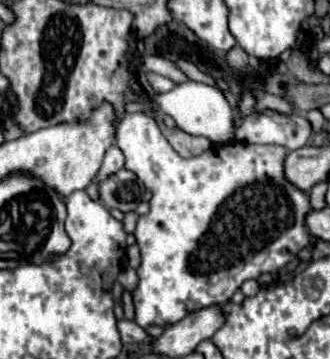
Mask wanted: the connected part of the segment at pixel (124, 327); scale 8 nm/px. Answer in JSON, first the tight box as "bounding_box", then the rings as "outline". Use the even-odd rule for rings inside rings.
{"bounding_box":[118,319,150,343],"outline":[[[120,319],[118,321],[118,331],[120,331],[122,343],[142,343],[142,341],[150,341],[150,337],[146,335],[146,331],[136,321]]]}

